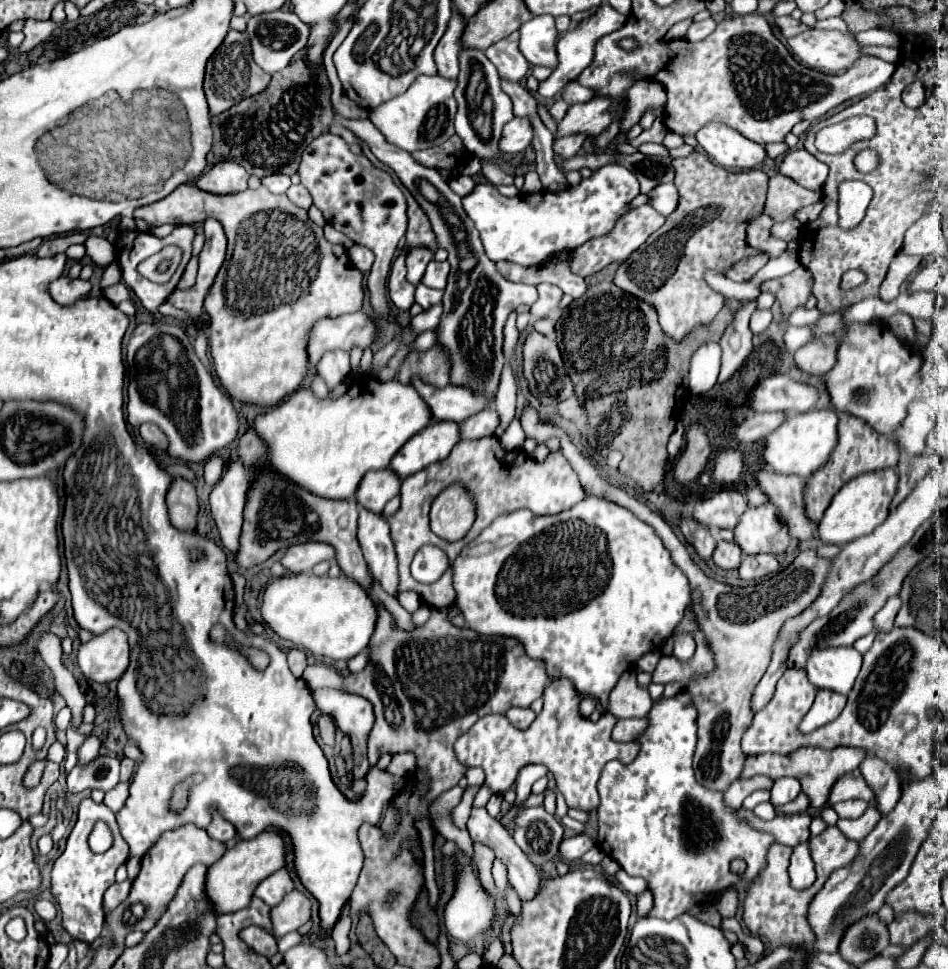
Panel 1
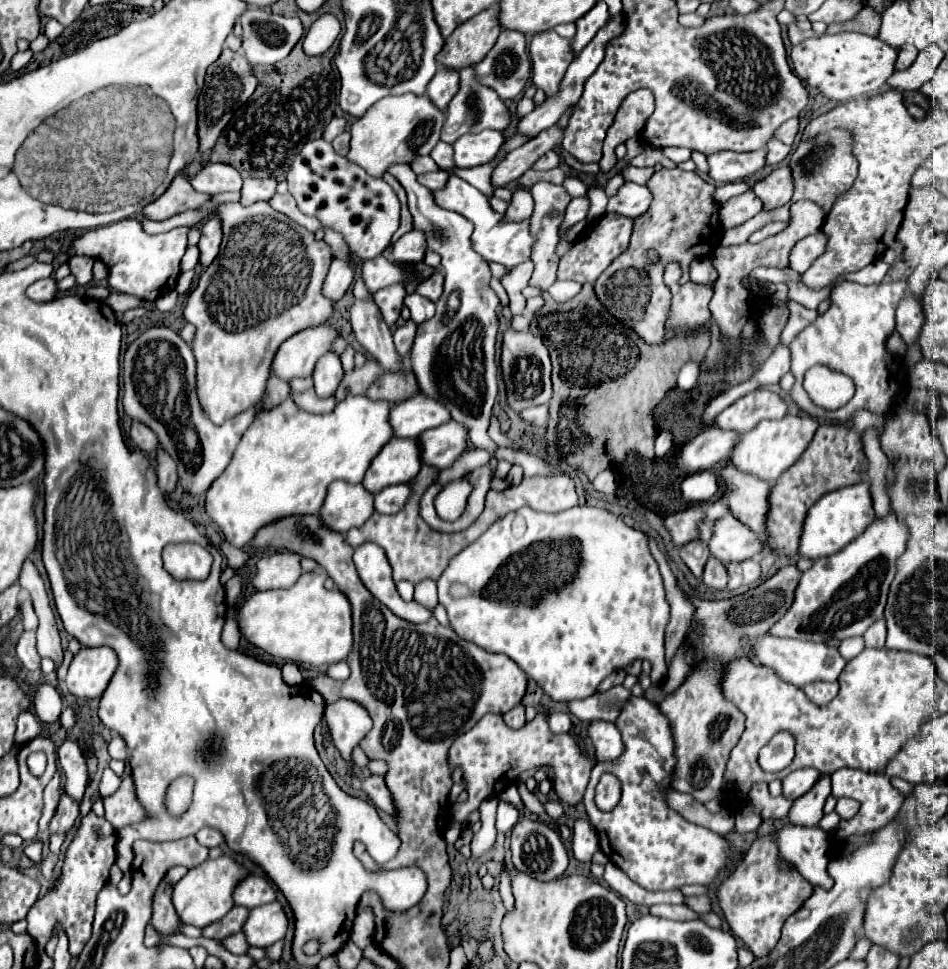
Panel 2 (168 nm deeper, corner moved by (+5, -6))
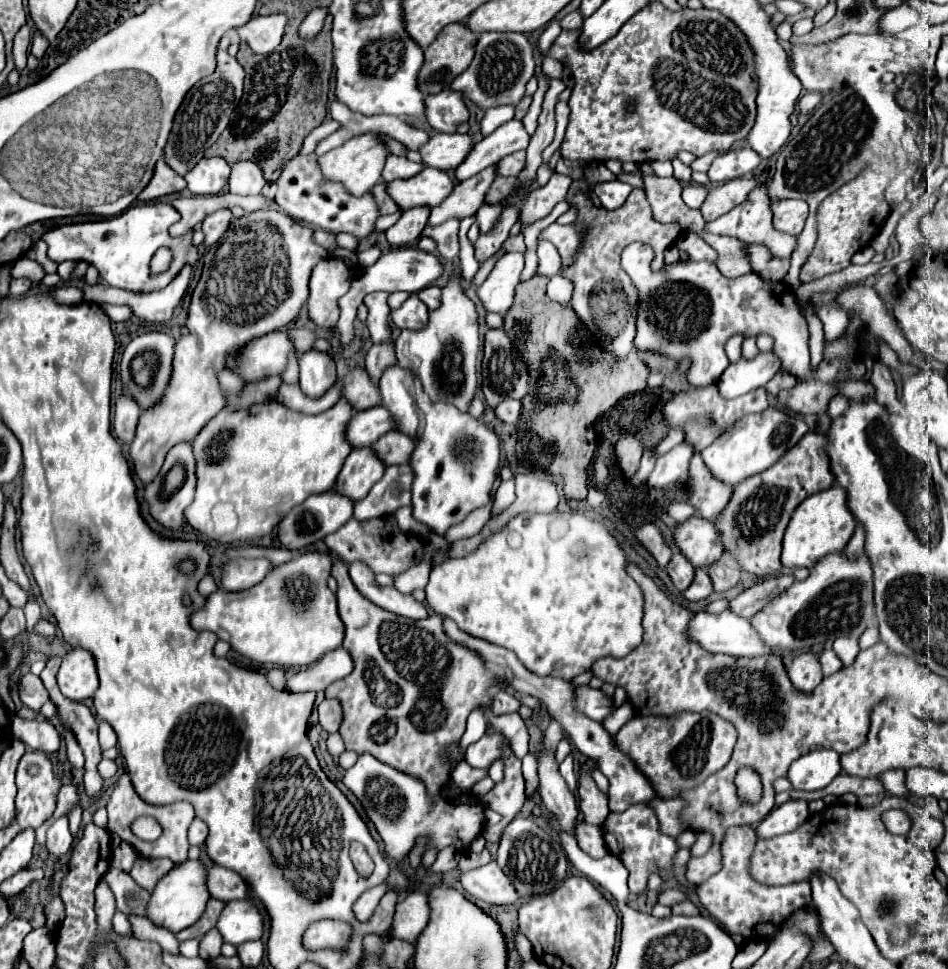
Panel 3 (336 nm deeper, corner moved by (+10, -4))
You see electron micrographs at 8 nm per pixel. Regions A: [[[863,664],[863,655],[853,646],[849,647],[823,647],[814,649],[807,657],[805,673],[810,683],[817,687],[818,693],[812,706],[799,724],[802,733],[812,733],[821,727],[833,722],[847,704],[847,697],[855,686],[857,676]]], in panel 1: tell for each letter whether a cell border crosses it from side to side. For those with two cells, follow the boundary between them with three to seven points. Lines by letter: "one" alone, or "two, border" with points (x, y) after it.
A: two, border (819, 689), (830, 689), (847, 696)

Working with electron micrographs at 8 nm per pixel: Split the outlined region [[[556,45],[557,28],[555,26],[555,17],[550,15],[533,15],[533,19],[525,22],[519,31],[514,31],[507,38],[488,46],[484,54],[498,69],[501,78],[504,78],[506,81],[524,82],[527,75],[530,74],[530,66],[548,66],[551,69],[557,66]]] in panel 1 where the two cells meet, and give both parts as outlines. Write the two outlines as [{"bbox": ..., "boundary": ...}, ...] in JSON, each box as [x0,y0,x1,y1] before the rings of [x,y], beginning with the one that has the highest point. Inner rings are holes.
[{"bbox":[519,15,557,69],"boundary":[[[533,15],[519,29],[519,46],[522,56],[530,66],[548,66],[554,69],[556,55],[557,28],[555,17],[550,15]]]},{"bbox":[484,31,530,81],"boundary":[[[519,31],[503,40],[488,46],[484,51],[486,58],[498,69],[499,76],[506,81],[525,81],[530,74],[530,65],[524,59],[519,46]]]}]

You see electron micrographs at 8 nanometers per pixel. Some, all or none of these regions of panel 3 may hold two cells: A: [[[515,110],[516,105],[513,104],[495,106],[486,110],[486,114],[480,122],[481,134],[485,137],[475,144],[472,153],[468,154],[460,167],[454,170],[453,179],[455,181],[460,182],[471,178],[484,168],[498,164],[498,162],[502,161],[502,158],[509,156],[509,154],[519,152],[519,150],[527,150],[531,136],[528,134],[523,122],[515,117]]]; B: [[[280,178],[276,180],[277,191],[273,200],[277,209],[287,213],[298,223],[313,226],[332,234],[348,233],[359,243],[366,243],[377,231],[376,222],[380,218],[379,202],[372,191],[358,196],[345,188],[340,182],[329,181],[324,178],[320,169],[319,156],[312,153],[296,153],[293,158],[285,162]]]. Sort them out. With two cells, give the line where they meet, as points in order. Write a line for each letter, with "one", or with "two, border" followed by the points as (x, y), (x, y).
A: two, border (514, 117), (501, 123), (485, 137)
B: one

